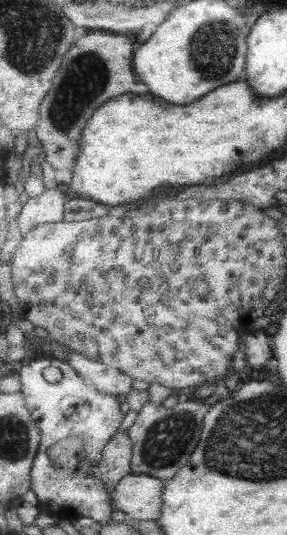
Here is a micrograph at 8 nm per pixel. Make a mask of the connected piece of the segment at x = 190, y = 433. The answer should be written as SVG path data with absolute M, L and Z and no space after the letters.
M191 399L186 403L177 404L173 409L167 409L158 402L147 403L139 412L135 424L129 429L135 449L133 473L147 474L162 480L177 477L178 473L191 463L191 457L195 455L201 443L207 416L213 408L213 405L197 403Z

